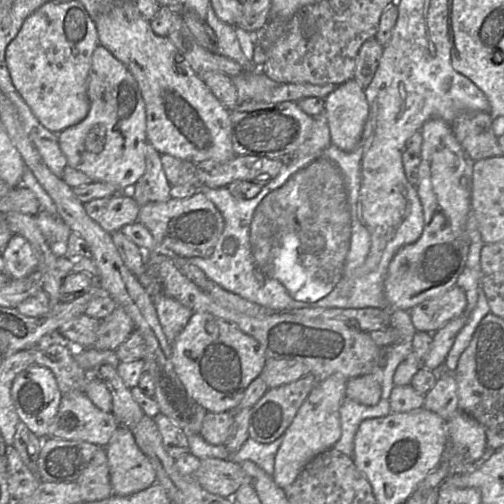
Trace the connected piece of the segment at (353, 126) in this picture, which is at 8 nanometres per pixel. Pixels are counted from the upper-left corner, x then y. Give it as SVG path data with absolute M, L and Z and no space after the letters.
M353 78L340 84L324 99L331 144L350 152L358 145L368 115L364 88Z

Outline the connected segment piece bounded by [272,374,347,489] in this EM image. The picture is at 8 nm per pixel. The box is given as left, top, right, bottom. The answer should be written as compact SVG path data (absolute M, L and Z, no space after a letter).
M333 374L317 383L299 408L291 425L283 434L283 441L275 457L275 483L285 489L291 485L306 464L316 455L330 449L341 436L340 407L346 398L347 379Z

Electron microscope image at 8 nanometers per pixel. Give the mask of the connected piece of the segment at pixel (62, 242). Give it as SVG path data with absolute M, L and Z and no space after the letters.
M40 211L36 224L42 232L50 250L56 257L66 256L67 243L72 233L68 225L59 217Z

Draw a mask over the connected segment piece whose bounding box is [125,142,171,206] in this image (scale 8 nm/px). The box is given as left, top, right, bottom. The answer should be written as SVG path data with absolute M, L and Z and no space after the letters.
M148 142L145 149L146 170L142 177L131 188L131 192L125 195L131 195L139 206L146 205L149 202L167 202L171 199L170 188L165 172L163 170L161 154Z

